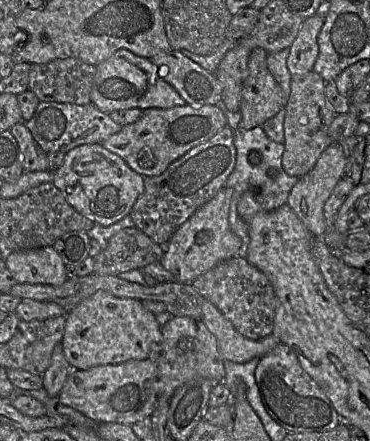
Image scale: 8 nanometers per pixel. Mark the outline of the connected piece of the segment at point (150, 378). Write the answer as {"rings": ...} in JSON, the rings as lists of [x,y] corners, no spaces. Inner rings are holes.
{"rings":[[[172,317],[161,327],[161,333],[162,341],[144,360],[71,370],[58,395],[59,403],[98,423],[133,425],[150,417],[158,403],[170,401],[177,388],[192,379],[206,378],[215,384],[224,381],[226,372],[216,337],[202,320]]]}

